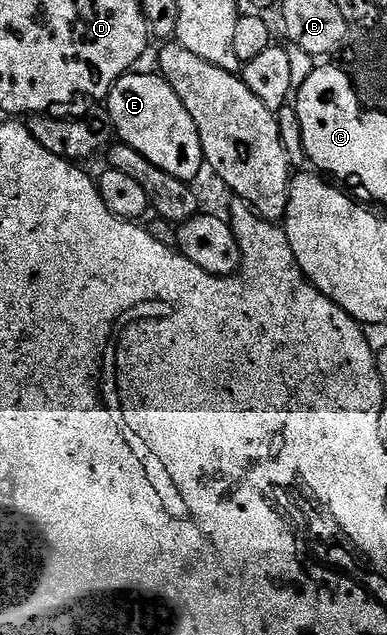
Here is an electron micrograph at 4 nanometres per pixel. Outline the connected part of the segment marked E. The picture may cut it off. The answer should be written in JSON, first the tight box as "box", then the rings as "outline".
{"box":[104,71,204,182],"outline":[[[138,71],[121,76],[104,101],[104,107],[110,111],[108,120],[114,126],[117,139],[144,154],[144,158],[148,158],[152,166],[160,166],[164,174],[194,182],[202,168],[204,172],[204,157],[192,114],[184,110],[184,102],[176,98],[176,90],[172,90],[170,83],[163,80],[161,75],[149,76],[146,72]]]}

